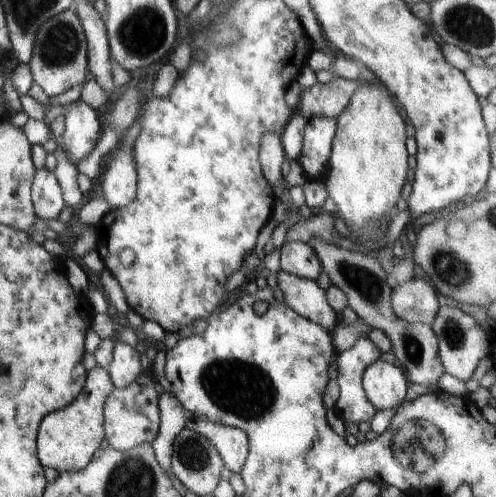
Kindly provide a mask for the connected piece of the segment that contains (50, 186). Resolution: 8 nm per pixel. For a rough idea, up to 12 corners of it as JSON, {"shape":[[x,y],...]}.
{"shape":[[35,172],[31,199],[42,220],[56,220],[67,204],[56,175]]}

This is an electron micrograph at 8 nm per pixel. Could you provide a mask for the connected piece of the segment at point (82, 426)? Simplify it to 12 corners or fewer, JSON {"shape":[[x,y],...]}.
{"shape":[[98,364],[65,409],[43,418],[37,457],[73,473],[105,445],[114,390]]}

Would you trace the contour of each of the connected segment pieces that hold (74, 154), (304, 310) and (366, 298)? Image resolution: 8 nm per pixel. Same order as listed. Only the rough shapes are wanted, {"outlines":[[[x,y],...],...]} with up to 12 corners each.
{"outlines":[[[80,100],[53,138],[78,168],[96,148],[100,122]],[[274,276],[296,314],[332,334],[341,319],[316,281]],[[310,241],[357,316],[416,384],[445,372],[430,326],[398,319],[379,261]]]}

